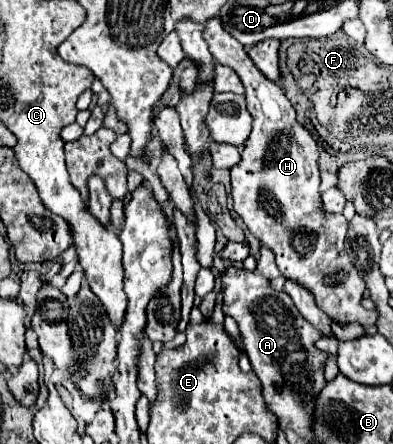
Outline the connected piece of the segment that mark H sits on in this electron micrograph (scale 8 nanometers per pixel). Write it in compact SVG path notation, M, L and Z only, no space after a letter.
M213 17L205 23L203 33L211 55L217 59L217 63L231 67L239 79L245 85L245 97L247 97L247 109L253 115L253 131L249 139L245 141L245 149L241 151L241 161L231 167L231 197L233 197L233 209L239 213L247 229L261 241L261 245L269 247L275 253L277 267L281 275L285 275L291 281L299 281L301 285L307 285L311 289L315 303L321 311L327 313L337 323L361 323L365 329L365 335L377 333L377 311L367 311L361 305L365 281L359 277L357 269L351 265L347 253L345 253L345 237L347 237L347 219L339 213L323 213L323 201L319 193L319 149L311 133L297 123L295 109L283 89L267 81L263 73L255 67L255 63L245 53L245 47L239 45L221 25L219 17Z

